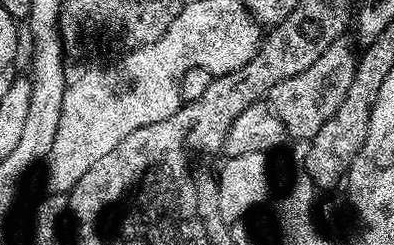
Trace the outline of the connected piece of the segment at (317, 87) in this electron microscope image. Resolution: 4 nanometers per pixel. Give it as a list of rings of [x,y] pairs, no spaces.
[[[343,37],[332,41],[332,45],[328,45],[324,53],[320,53],[320,61],[308,65],[304,73],[296,73],[296,77],[288,77],[270,88],[268,106],[274,110],[276,117],[280,117],[286,134],[291,140],[314,139],[316,133],[324,129],[324,121],[328,121],[332,113],[340,109],[340,101],[344,101],[344,96],[348,94],[358,64],[355,48],[352,43],[350,48],[348,40],[349,38]]]

